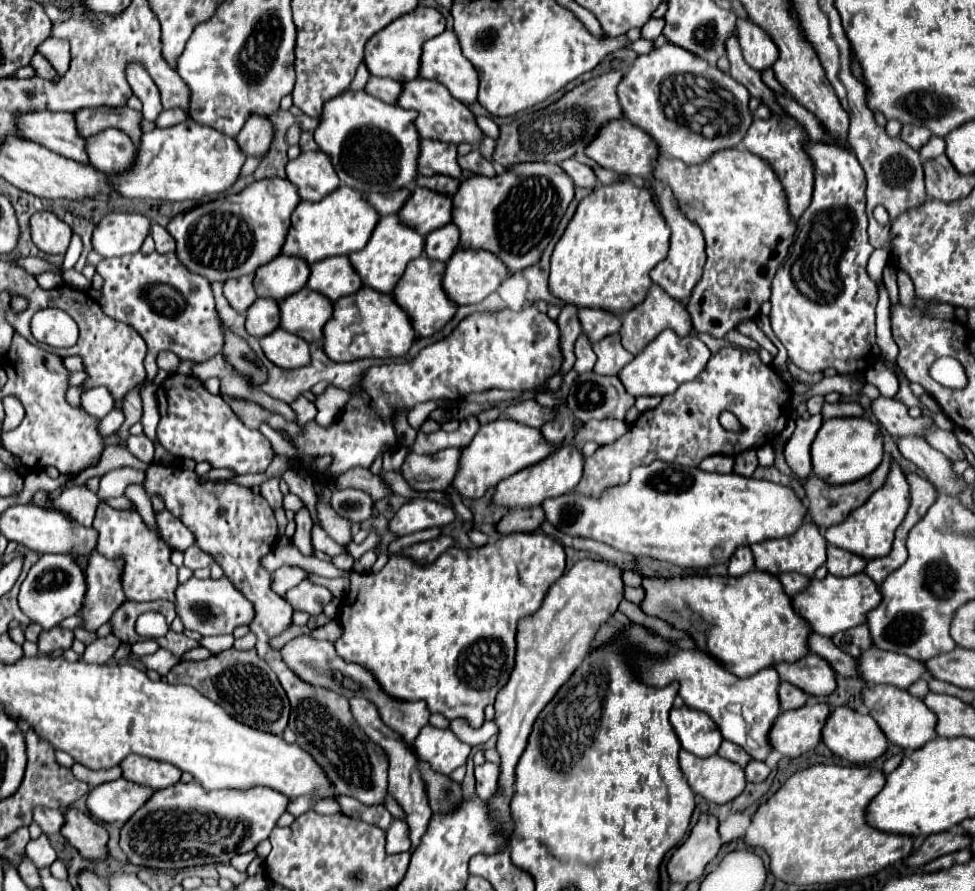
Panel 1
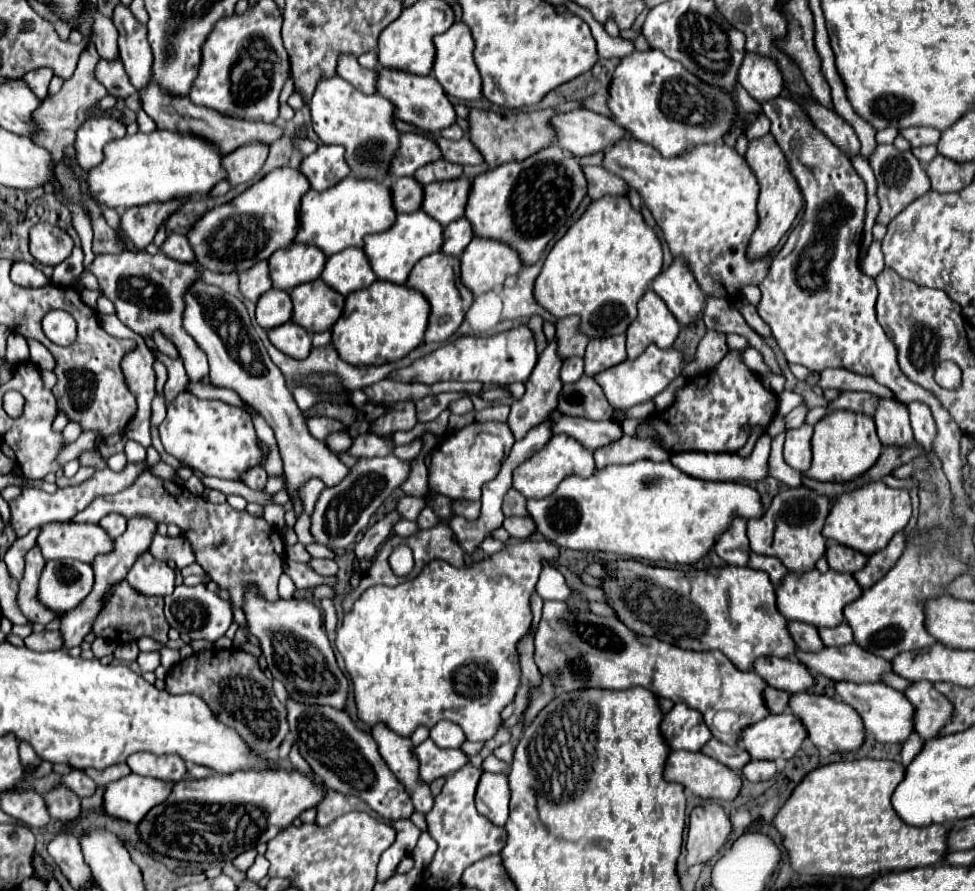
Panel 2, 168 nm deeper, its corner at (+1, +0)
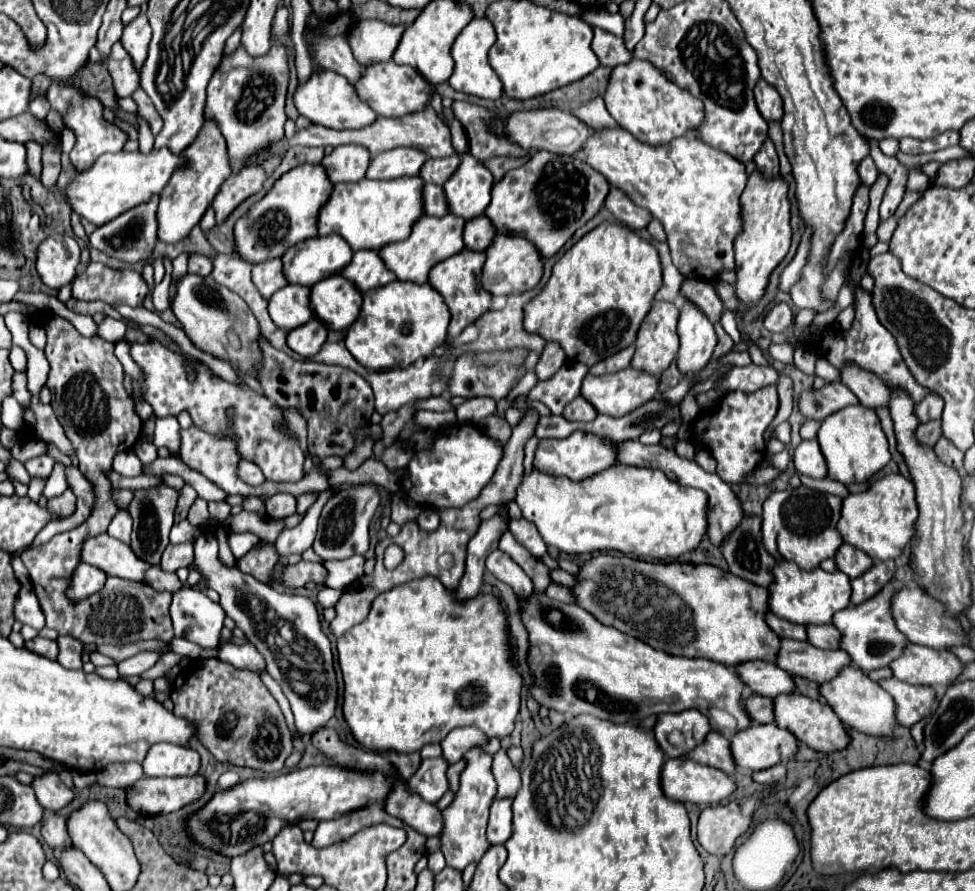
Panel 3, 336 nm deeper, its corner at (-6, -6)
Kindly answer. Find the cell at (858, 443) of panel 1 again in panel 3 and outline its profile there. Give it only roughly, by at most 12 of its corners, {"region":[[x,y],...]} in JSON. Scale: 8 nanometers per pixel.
{"region":[[861,403],[825,417],[829,477],[867,481],[891,459],[877,413]]}

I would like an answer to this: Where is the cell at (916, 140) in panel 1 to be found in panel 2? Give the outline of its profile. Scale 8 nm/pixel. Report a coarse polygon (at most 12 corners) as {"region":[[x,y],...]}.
{"region":[[910,127],[900,133],[912,147],[938,143],[934,127]]}

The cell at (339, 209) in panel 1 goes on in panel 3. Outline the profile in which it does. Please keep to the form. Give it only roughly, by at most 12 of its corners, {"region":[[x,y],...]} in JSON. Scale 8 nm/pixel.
{"region":[[421,177],[335,185],[319,235],[353,251],[409,237]]}

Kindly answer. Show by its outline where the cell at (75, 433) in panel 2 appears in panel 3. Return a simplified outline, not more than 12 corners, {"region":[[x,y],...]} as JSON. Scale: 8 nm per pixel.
{"region":[[55,463],[41,495],[47,499],[67,489],[63,463]]}

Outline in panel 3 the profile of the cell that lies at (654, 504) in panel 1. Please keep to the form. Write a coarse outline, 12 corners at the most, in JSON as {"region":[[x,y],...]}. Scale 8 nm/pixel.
{"region":[[615,463],[533,469],[515,501],[569,555],[693,551],[705,493]]}

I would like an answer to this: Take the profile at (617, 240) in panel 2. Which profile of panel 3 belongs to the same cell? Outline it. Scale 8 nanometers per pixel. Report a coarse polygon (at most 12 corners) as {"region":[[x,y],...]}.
{"region":[[601,223],[525,305],[523,329],[595,365],[635,343],[657,249]]}

